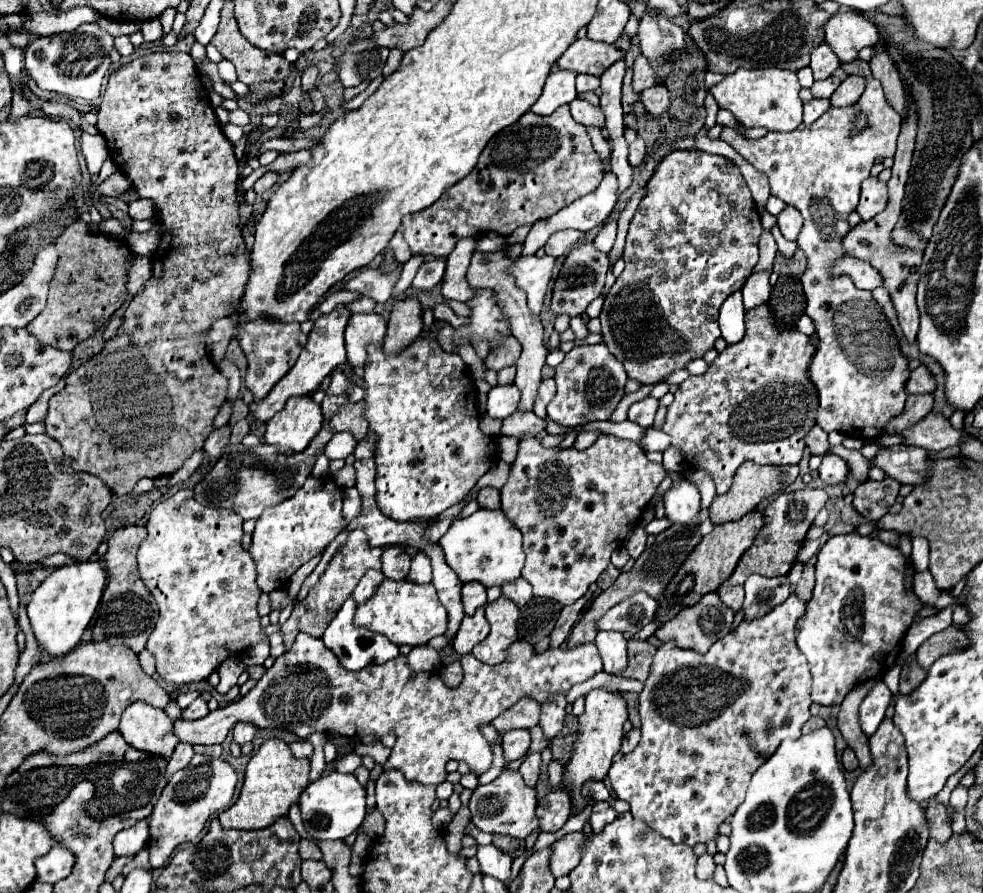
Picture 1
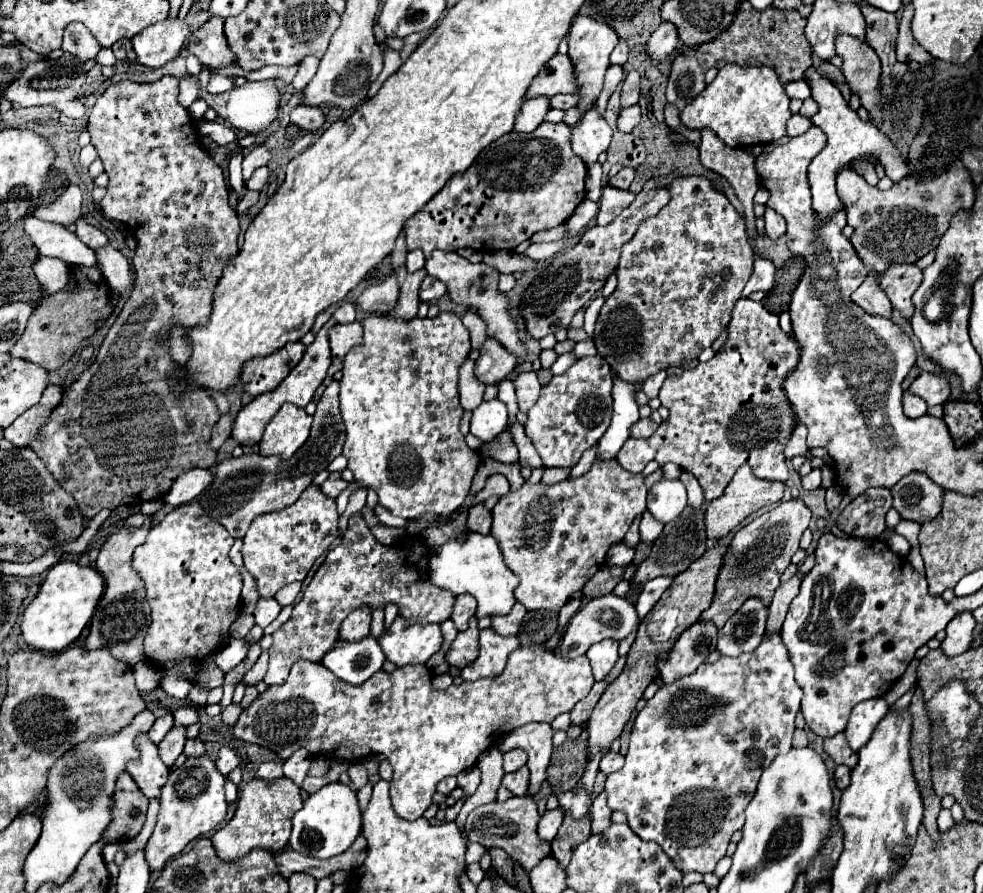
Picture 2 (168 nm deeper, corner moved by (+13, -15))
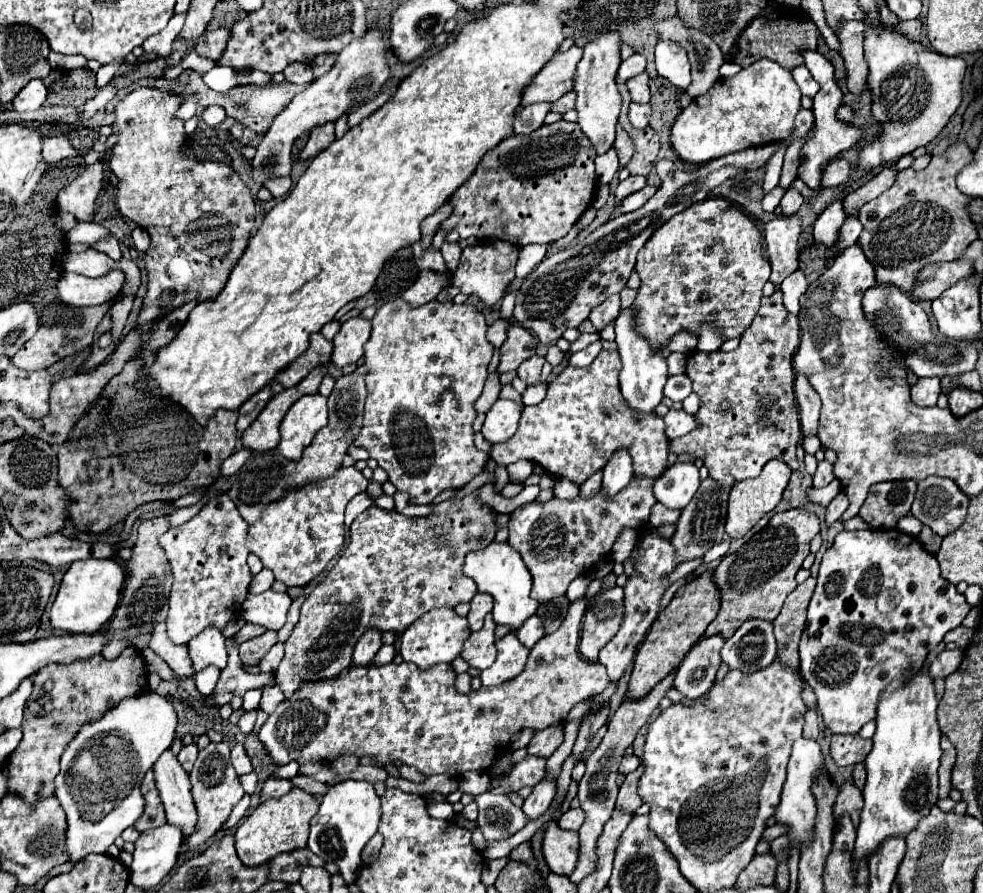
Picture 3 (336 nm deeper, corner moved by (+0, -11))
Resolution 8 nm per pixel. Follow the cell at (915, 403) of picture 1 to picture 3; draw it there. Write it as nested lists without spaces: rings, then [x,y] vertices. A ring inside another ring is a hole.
[[[939,377],[919,379],[911,387],[911,399],[913,399],[915,405],[921,405],[921,407],[933,407],[933,405],[937,405],[939,393],[941,393],[941,379]]]

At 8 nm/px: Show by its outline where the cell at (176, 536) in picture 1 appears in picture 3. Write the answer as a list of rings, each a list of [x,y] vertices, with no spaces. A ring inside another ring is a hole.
[[[227,493],[209,501],[191,521],[171,527],[159,539],[165,549],[171,571],[173,589],[169,595],[167,635],[173,643],[189,643],[207,625],[225,629],[225,625],[241,611],[251,583],[247,567],[247,523],[239,515]]]

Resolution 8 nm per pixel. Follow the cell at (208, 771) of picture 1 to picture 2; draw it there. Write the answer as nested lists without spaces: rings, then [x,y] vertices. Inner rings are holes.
[[[208,755],[186,759],[186,763],[174,771],[160,793],[160,813],[154,833],[144,849],[150,871],[160,871],[164,863],[182,853],[184,847],[200,835],[212,831],[226,817],[226,797],[224,797],[224,775],[216,769]]]

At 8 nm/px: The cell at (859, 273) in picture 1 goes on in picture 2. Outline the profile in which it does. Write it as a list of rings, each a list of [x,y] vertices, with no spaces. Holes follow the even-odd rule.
[[[868,275],[866,281],[850,295],[850,299],[868,313],[878,313],[882,317],[890,317],[890,313],[892,313],[892,305],[888,301],[886,293],[878,287],[874,275]]]

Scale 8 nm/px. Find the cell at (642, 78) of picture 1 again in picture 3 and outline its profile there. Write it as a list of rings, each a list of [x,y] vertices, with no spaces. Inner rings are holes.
[[[641,73],[641,75],[631,77],[629,83],[625,83],[627,89],[629,89],[629,93],[631,93],[631,99],[633,99],[635,103],[649,103],[649,97],[651,97],[651,95],[649,95],[649,85],[647,85],[647,81],[649,81],[647,73]]]

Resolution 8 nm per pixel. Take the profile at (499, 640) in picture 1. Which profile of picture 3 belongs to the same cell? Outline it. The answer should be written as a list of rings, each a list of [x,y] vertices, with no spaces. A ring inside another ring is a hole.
[[[507,633],[495,645],[497,645],[497,661],[489,669],[481,671],[483,687],[493,687],[511,681],[523,671],[529,657],[529,649],[517,639],[515,633]]]

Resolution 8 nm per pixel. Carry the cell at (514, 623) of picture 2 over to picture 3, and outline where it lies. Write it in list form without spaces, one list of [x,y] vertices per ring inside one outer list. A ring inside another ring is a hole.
[[[533,615],[533,617],[529,617],[529,619],[525,621],[525,627],[521,627],[521,631],[515,631],[515,633],[517,633],[519,641],[521,641],[527,649],[533,649],[533,645],[545,635],[545,629],[543,629],[541,619],[539,619],[537,615]]]

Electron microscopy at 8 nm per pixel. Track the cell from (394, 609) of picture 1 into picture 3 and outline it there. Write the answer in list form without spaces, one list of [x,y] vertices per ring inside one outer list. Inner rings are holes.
[[[437,607],[419,617],[403,635],[399,643],[399,653],[405,661],[415,663],[419,669],[429,669],[437,663],[451,663],[463,651],[465,639],[471,635],[467,617],[459,617],[453,607]]]

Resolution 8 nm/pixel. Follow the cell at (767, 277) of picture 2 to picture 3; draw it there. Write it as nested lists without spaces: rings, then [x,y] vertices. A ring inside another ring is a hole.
[[[781,215],[771,219],[765,225],[763,237],[767,255],[773,267],[771,281],[781,285],[785,277],[799,269],[799,235],[801,235],[801,217],[799,215]]]

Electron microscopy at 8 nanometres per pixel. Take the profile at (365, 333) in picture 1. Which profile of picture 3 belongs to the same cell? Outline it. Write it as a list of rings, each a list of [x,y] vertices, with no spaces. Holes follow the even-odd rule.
[[[351,317],[341,325],[341,331],[333,337],[333,357],[331,361],[337,367],[345,367],[349,363],[357,363],[363,357],[363,345],[371,337],[371,321],[359,317]]]

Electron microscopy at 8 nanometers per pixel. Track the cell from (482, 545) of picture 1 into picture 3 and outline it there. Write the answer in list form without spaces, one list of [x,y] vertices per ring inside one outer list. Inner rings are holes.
[[[491,543],[481,551],[471,551],[465,557],[463,573],[477,583],[481,593],[489,593],[495,599],[493,617],[497,625],[507,625],[511,631],[517,631],[531,615],[535,615],[539,603],[531,599],[531,573],[525,567],[521,555],[509,547],[509,543]]]

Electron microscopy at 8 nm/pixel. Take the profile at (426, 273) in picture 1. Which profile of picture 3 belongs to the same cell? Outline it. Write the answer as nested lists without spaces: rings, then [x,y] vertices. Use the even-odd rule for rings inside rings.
[[[489,239],[489,241],[479,241],[475,247],[463,249],[461,263],[457,271],[453,273],[453,285],[461,289],[461,293],[467,295],[477,295],[487,307],[493,307],[503,295],[507,293],[509,285],[515,279],[515,265],[517,265],[519,249],[513,243],[505,243],[501,239]]]

